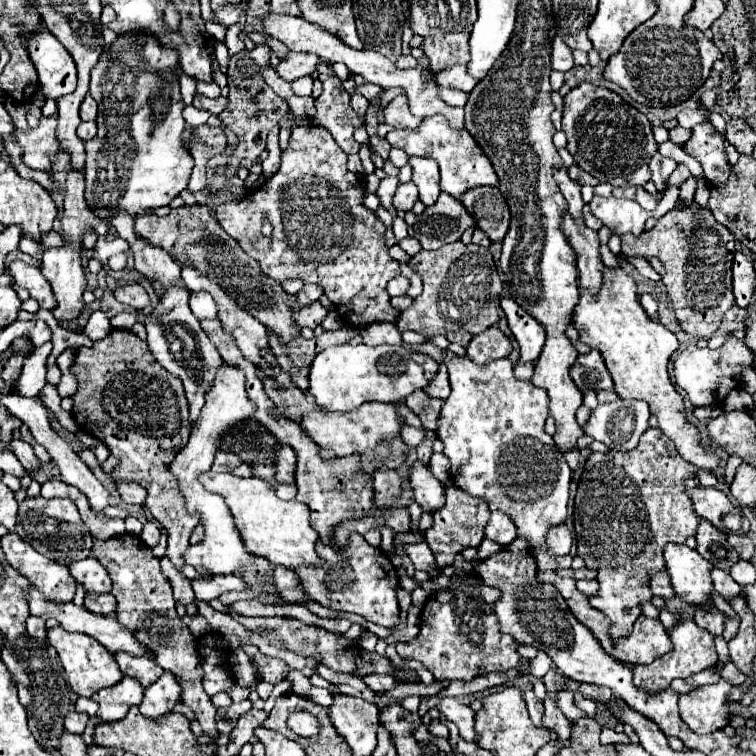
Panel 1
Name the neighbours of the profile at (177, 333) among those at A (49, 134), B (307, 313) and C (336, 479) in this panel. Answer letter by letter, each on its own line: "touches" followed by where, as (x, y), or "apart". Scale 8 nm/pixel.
A: apart
B: apart
C: touches (210, 340)

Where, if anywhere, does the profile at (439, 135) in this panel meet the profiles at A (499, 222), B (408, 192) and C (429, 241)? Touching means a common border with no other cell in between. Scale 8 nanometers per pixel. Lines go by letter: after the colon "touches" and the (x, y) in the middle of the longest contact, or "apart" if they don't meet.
A: touches (478, 187)
B: apart
C: touches (450, 195)

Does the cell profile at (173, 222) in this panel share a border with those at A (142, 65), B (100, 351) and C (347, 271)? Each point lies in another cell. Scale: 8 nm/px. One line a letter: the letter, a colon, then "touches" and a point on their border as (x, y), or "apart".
A: touches (144, 212)
B: apart
C: touches (243, 249)

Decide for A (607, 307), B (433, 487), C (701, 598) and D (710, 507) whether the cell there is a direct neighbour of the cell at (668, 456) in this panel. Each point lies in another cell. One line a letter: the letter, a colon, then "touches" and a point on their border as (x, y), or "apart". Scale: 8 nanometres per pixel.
A: touches (677, 448)
B: apart
C: touches (664, 549)
D: touches (692, 501)

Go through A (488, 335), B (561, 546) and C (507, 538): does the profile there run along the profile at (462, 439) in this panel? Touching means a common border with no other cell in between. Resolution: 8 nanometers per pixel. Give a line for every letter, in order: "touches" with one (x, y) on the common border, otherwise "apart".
A: touches (486, 363)
B: touches (547, 534)
C: touches (508, 518)

